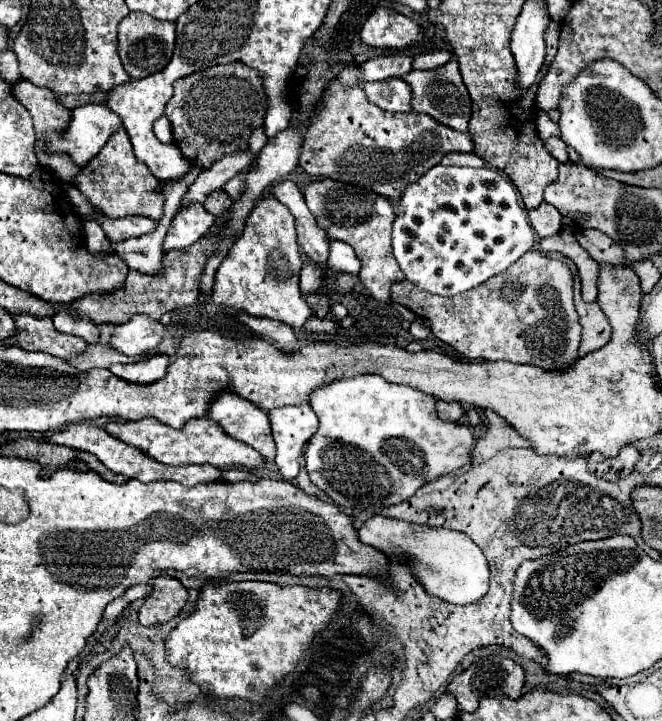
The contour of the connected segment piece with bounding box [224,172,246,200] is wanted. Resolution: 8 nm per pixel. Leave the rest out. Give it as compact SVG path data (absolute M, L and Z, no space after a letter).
M242 172L242 174L238 174L234 180L230 180L226 186L224 186L224 190L230 194L230 198L236 200L236 198L240 197L242 194L242 190L244 190L244 182L246 180L246 172Z

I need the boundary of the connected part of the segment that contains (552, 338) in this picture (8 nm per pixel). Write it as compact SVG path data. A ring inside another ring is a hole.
M530 250L506 272L460 296L430 294L402 280L394 284L392 300L430 320L432 334L468 360L510 360L562 372L580 358L580 320L572 304L572 284L570 268L564 262Z

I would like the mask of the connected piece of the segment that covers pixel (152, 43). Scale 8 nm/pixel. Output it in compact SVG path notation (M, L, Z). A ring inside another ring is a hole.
M130 12L118 26L118 52L130 78L140 80L166 68L174 52L174 22L156 20L144 12Z

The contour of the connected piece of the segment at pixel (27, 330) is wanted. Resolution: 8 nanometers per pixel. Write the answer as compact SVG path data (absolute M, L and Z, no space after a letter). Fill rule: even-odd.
M14 314L14 316L18 326L18 332L16 332L18 346L22 346L24 350L40 350L40 352L48 352L52 356L68 360L70 356L86 350L88 346L78 336L58 332L52 326L52 318L34 320L34 316L22 316L22 314Z

